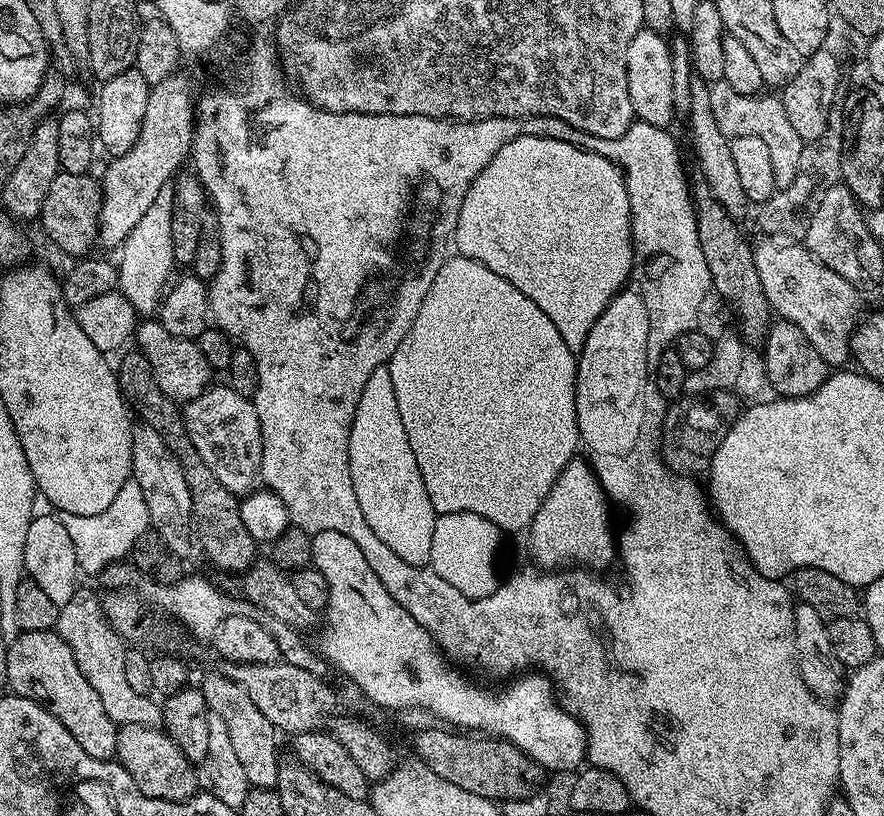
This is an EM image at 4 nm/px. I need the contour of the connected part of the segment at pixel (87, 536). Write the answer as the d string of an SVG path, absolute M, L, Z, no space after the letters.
M129 478L118 490L114 502L102 510L102 514L93 516L79 516L78 514L66 514L56 512L58 522L66 526L70 533L70 542L74 542L74 558L76 567L81 573L88 576L99 577L104 568L111 564L123 561L131 553L132 547L144 532L149 531L148 511L146 510L146 498L142 498L142 489L138 482Z

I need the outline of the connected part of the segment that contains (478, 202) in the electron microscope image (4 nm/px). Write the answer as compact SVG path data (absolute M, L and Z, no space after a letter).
M519 136L514 138L514 142L501 144L499 150L493 152L492 160L484 168L476 173L476 180L468 186L466 198L460 201L460 213L454 222L454 248L459 255L470 258L474 262L482 262L498 278L506 278L510 286L522 290L554 326L558 326L558 334L562 334L562 342L570 346L570 350L579 354L584 348L586 338L590 334L592 325L595 324L598 317L604 313L608 303L613 296L617 295L623 289L628 273L632 270L634 263L632 258L632 215L630 214L630 198L626 190L624 174L613 160L606 159L605 156L599 156L593 152L587 152L584 148L574 146L570 142L558 142L554 138L542 138L541 136Z

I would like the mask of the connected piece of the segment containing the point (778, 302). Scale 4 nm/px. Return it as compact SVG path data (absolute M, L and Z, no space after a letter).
M764 240L754 248L758 282L762 282L762 290L766 290L773 313L779 319L794 322L829 366L847 365L844 363L850 360L852 334L862 316L861 289L846 282L842 274L834 274L830 266L818 262L803 243L784 243L788 244Z

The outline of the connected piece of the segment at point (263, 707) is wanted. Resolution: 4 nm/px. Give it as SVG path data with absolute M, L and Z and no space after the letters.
M285 662L274 664L228 664L226 673L238 686L242 686L251 701L258 706L259 710L266 716L276 730L295 734L298 732L315 732L321 727L324 720L324 712L328 712L336 704L336 696L327 688L325 681L315 676L308 670L299 666L290 665Z

